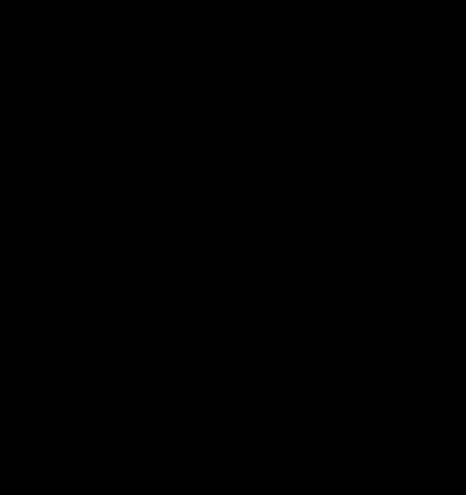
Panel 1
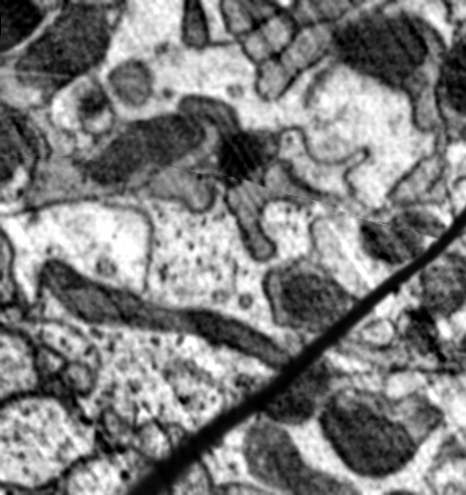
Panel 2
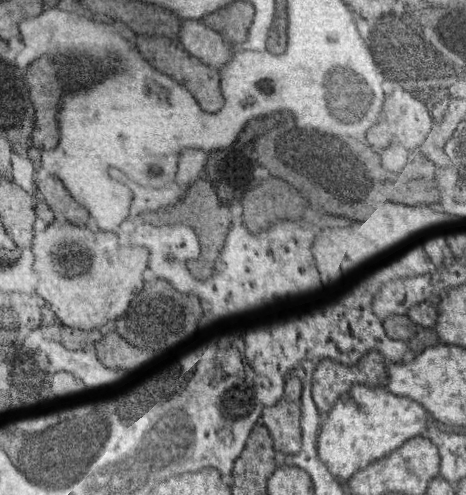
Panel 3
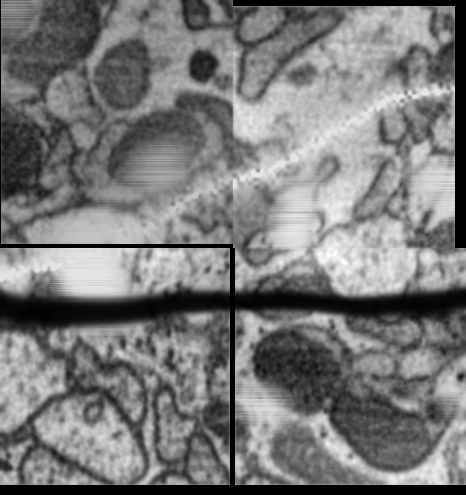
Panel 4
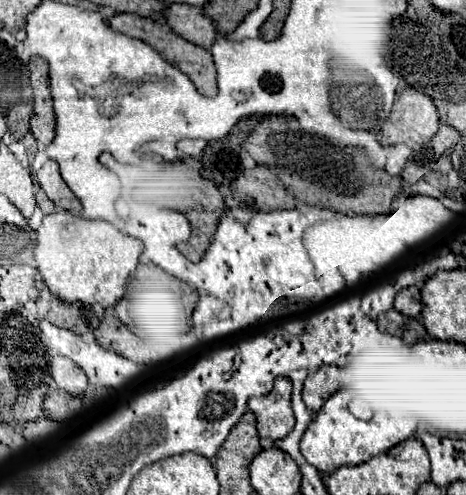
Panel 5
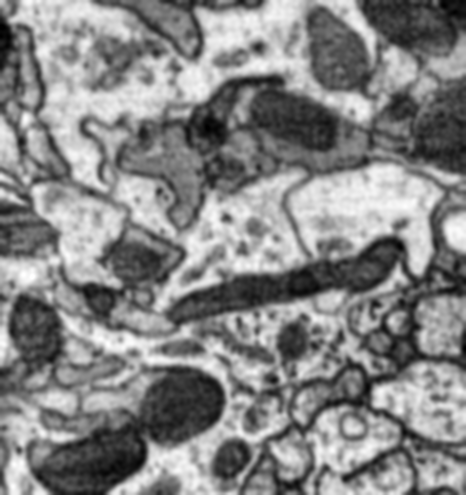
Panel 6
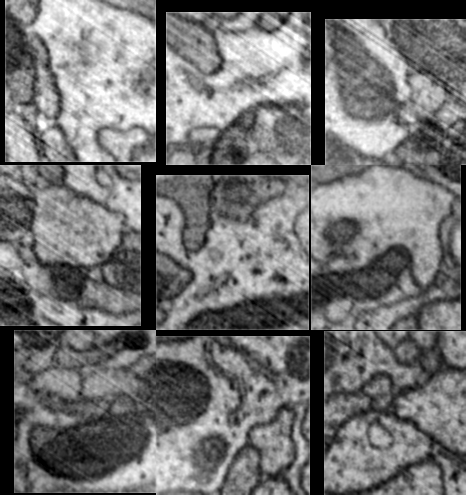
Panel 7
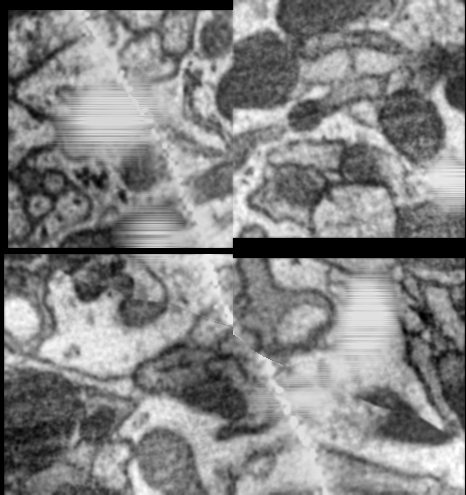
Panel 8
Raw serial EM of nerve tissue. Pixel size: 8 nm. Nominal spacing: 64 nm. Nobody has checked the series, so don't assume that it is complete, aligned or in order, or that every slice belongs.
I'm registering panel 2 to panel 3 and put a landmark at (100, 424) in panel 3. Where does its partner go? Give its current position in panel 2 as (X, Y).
(327, 418)

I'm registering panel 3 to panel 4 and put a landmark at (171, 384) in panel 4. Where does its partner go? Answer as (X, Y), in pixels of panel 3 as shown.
(282, 367)

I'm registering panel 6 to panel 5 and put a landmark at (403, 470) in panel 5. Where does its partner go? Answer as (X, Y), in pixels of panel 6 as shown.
(389, 483)

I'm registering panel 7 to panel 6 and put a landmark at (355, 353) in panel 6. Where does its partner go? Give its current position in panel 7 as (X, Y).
(382, 365)

